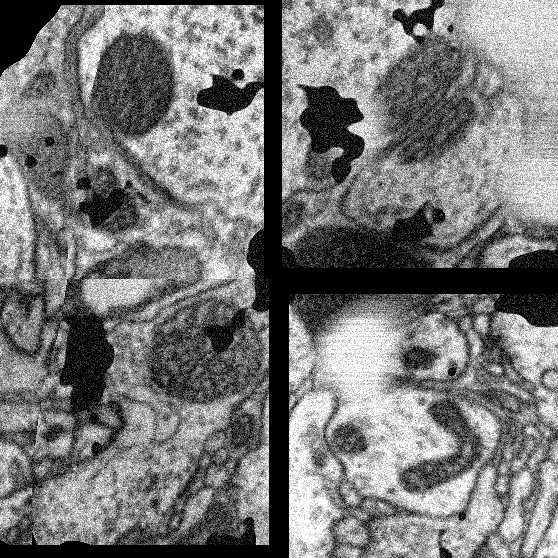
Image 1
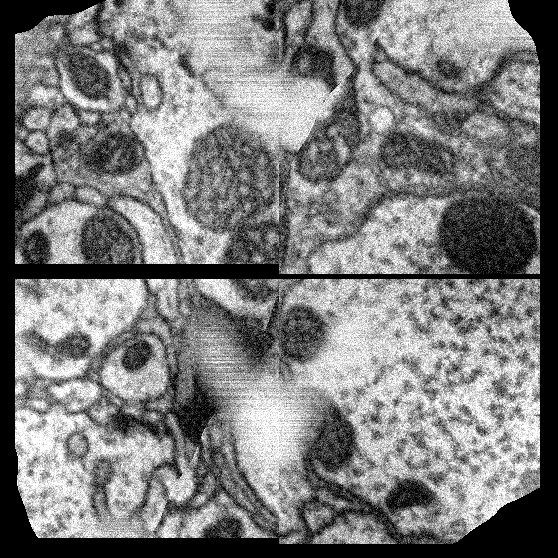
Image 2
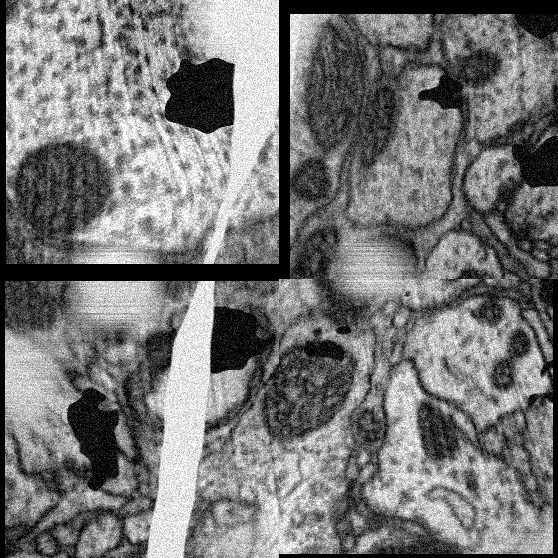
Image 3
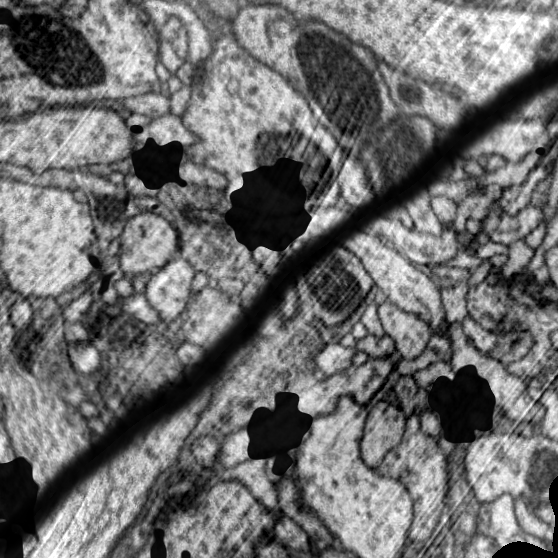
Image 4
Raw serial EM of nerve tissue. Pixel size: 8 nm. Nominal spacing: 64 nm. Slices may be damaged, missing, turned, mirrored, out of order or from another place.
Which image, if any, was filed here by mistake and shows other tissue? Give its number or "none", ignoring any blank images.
4

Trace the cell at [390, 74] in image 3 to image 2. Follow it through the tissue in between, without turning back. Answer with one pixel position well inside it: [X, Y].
[315, 515]

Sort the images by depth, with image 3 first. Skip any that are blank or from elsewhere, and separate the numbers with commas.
3, 1, 2

